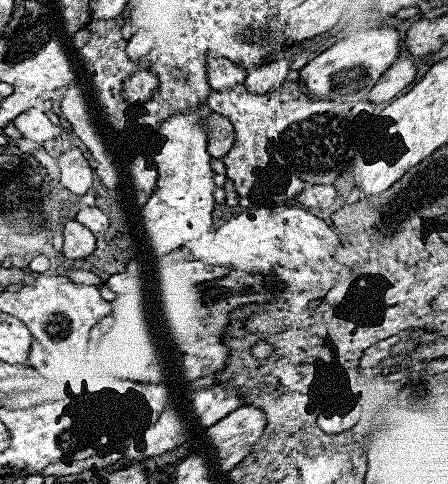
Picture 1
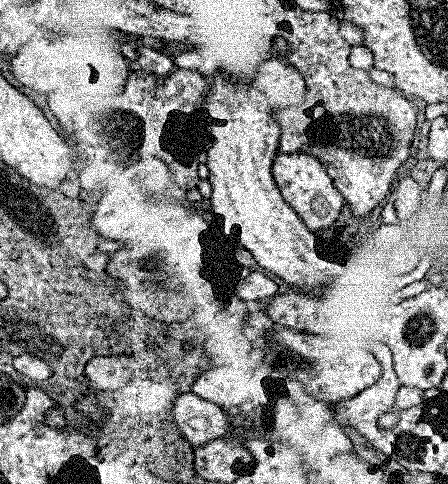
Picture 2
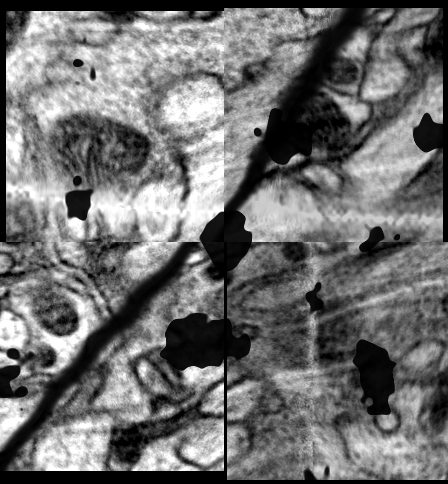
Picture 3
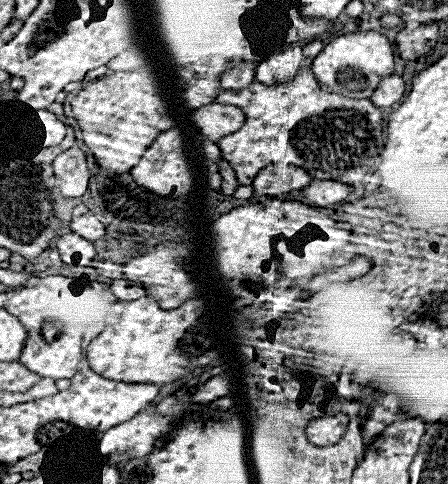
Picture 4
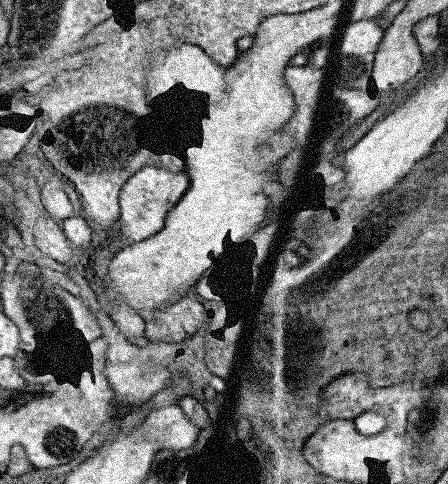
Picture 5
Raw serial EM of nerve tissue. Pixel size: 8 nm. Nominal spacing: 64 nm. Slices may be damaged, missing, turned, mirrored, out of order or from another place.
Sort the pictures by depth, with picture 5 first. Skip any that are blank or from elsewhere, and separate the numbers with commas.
5, 3, 2, 1, 4

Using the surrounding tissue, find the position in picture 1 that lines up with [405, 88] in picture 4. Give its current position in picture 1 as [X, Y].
[413, 78]

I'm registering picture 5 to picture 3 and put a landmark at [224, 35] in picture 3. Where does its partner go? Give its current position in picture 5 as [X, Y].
[215, 8]

